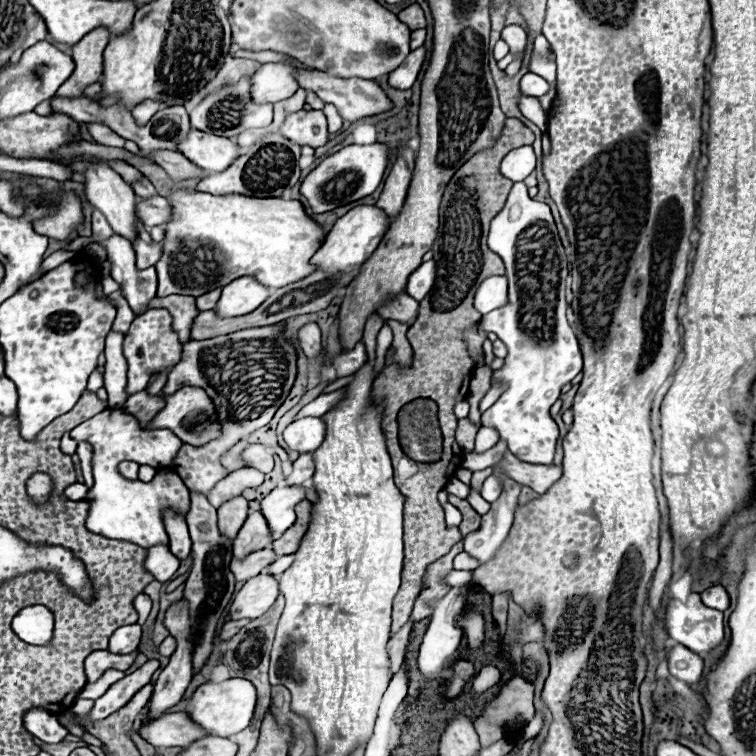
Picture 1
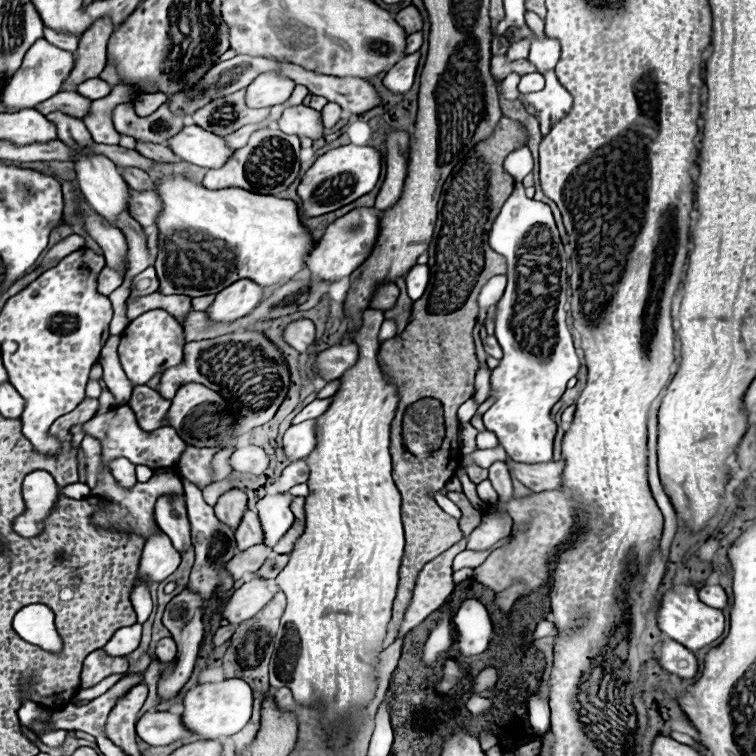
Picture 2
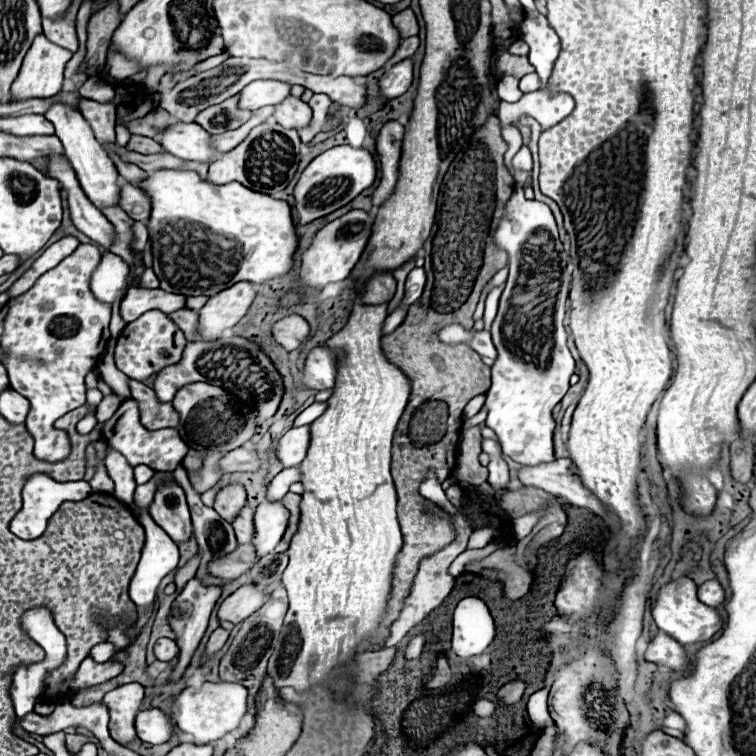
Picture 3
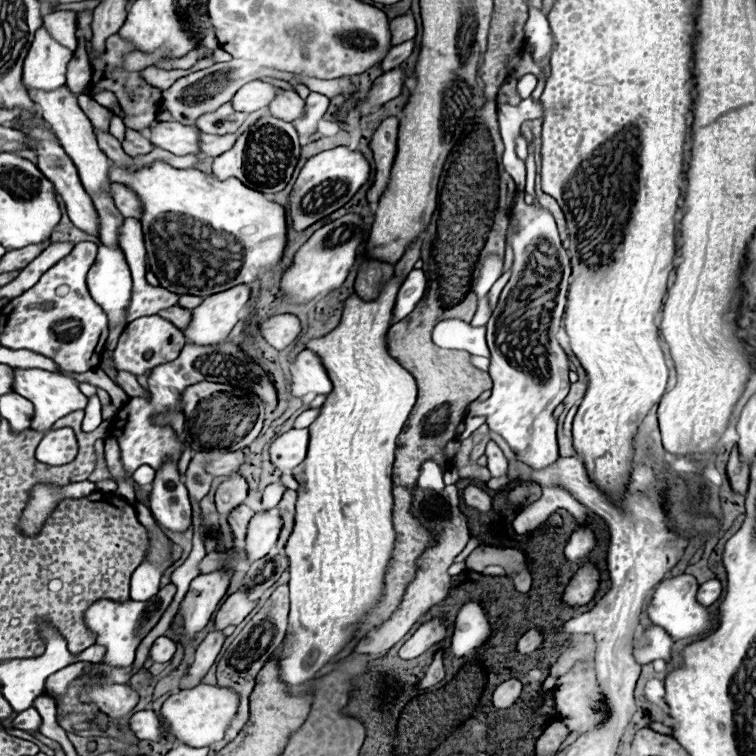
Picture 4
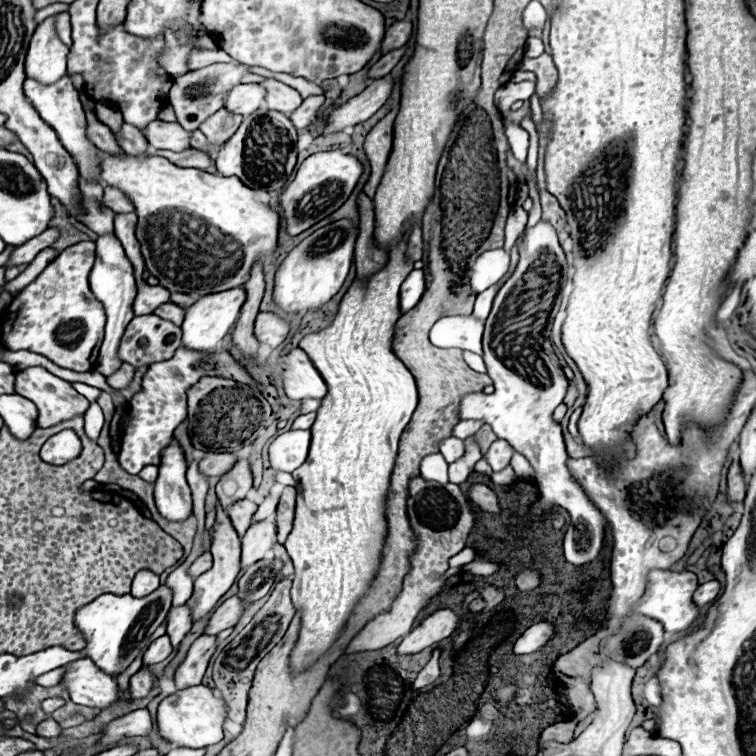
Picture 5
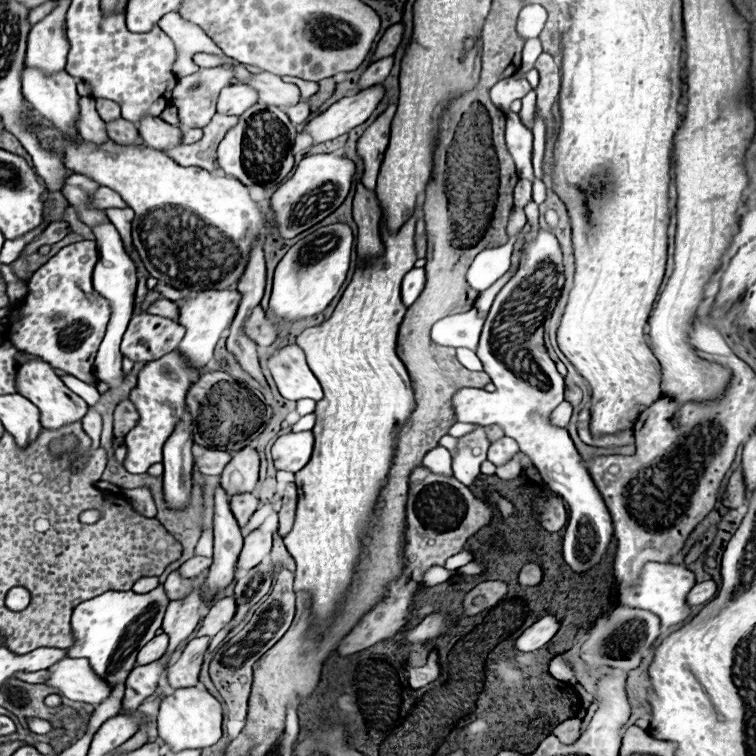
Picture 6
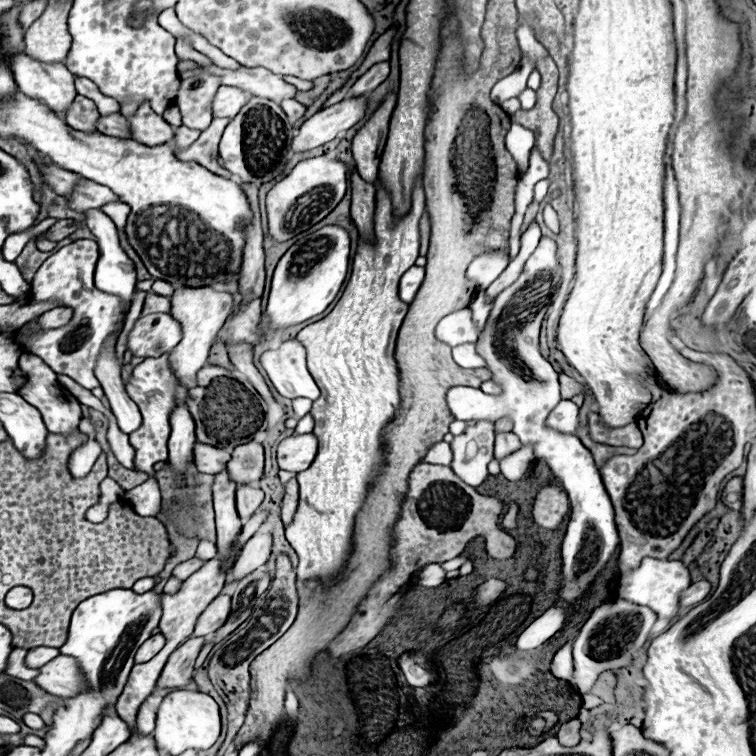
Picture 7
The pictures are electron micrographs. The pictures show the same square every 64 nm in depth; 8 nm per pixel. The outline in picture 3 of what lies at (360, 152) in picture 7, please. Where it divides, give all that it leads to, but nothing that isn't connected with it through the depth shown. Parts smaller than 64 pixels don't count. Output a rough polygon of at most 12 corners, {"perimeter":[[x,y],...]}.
{"perimeter":[[388,122],[378,134],[382,206],[396,188],[404,126]]}

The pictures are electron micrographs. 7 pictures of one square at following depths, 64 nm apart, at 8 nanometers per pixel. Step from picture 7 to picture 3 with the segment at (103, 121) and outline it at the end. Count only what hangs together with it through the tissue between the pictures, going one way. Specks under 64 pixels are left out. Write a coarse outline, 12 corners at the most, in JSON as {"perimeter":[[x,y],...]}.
{"perimeter":[[132,136],[126,148],[140,154],[162,154],[164,148],[144,136]]}

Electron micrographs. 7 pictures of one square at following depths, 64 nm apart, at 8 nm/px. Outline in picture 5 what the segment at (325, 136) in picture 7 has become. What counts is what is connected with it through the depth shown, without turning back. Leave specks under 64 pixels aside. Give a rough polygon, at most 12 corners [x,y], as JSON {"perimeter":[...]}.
{"perimeter":[[392,76],[336,108],[326,122],[338,132],[368,120],[394,90]]}

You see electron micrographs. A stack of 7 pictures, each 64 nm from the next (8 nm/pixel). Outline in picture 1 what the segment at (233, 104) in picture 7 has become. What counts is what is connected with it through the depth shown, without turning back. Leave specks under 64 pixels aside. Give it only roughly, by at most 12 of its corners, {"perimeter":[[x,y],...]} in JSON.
{"perimeter":[[268,62],[252,76],[252,100],[266,104],[300,88],[298,64]]}

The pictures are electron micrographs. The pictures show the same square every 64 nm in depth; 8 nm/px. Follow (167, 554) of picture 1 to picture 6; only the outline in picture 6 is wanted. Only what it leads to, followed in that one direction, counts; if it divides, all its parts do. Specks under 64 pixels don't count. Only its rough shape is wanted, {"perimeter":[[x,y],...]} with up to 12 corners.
{"perimeter":[[142,576],[136,580],[132,590],[146,594],[160,582],[156,576]]}

